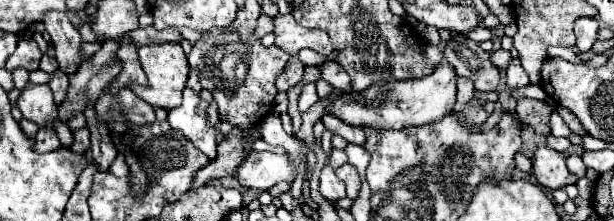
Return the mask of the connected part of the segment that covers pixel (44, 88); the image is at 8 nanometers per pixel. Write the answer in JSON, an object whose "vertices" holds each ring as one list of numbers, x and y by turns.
{"vertices":[[27,84,21,90,17,108,21,110,23,118,35,122,39,128,53,128,63,146,71,146,73,132,65,122,59,120,57,104,53,102,53,94,47,84]]}

